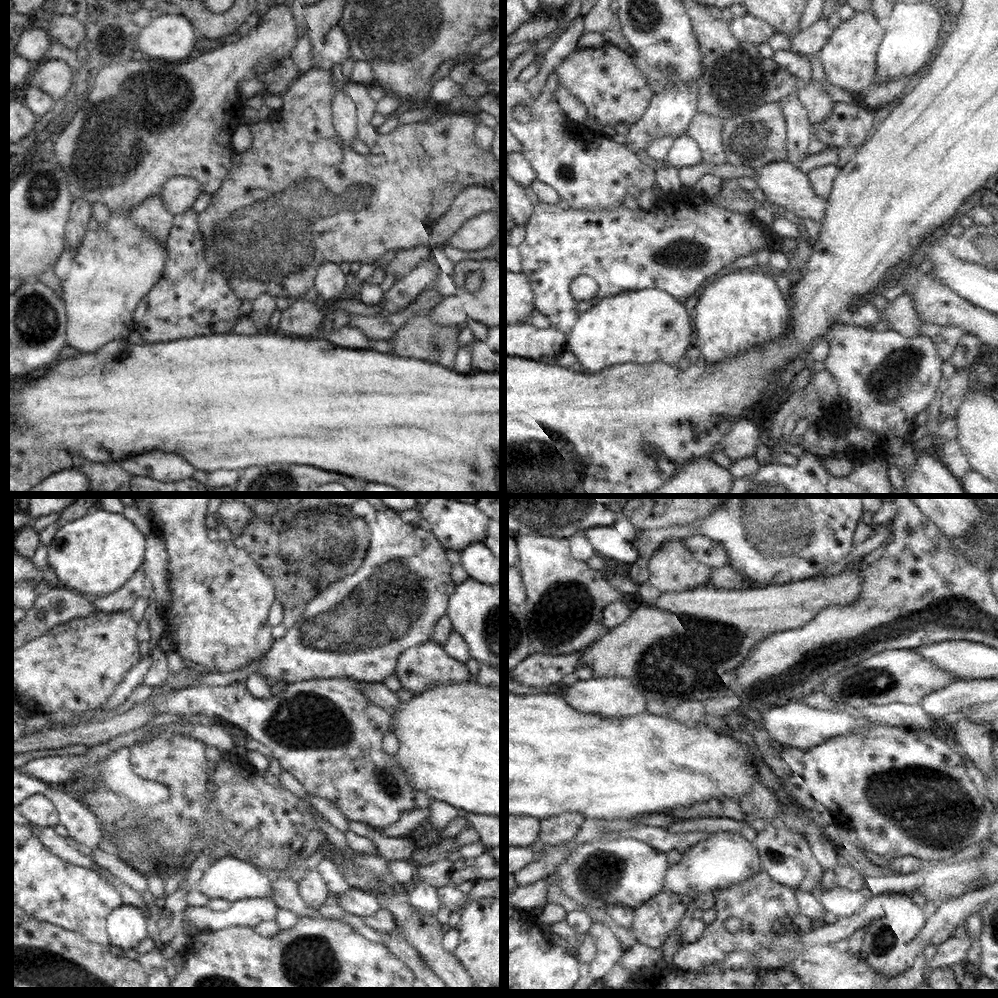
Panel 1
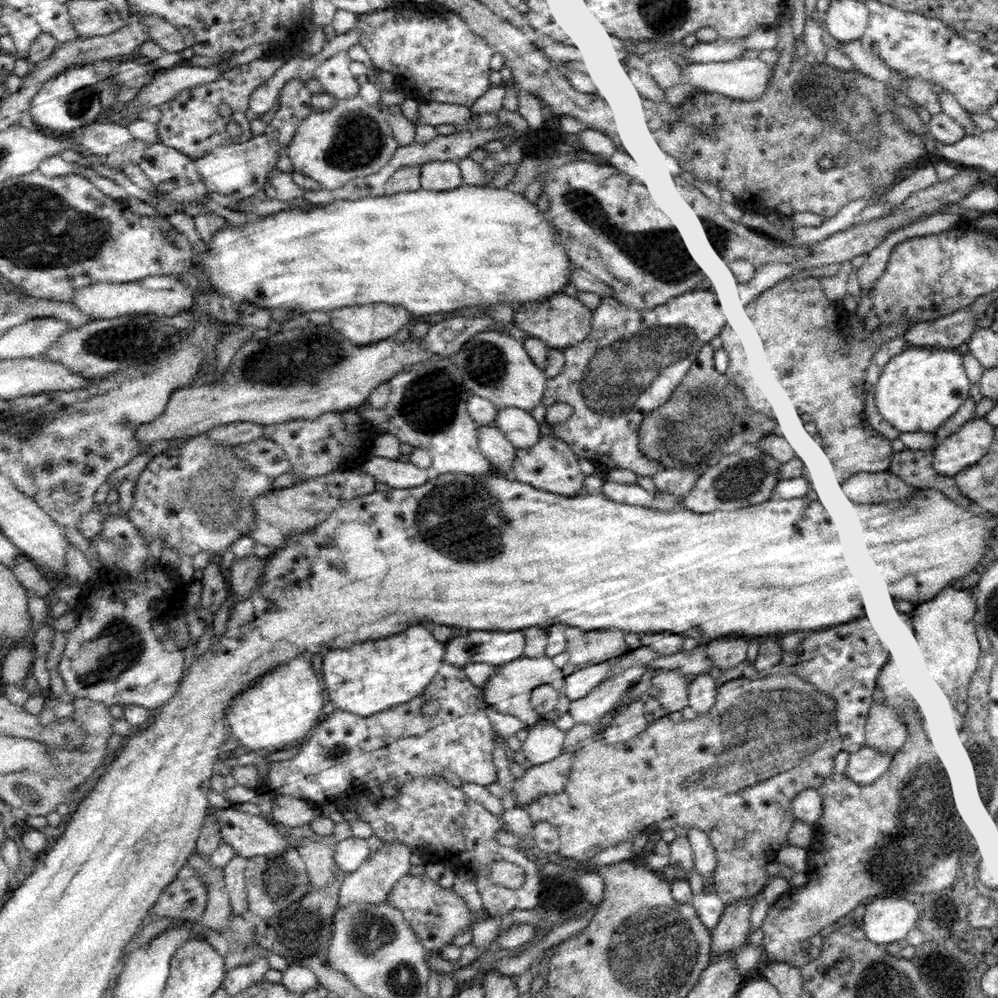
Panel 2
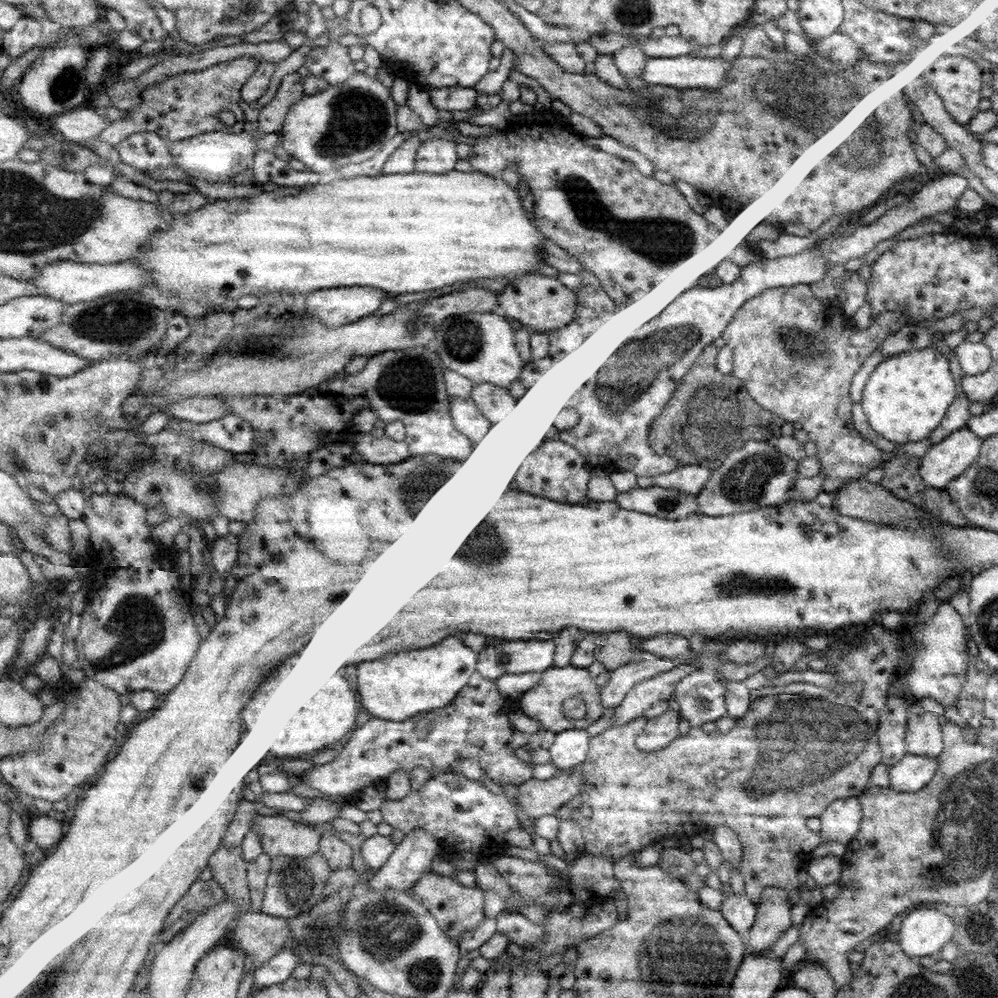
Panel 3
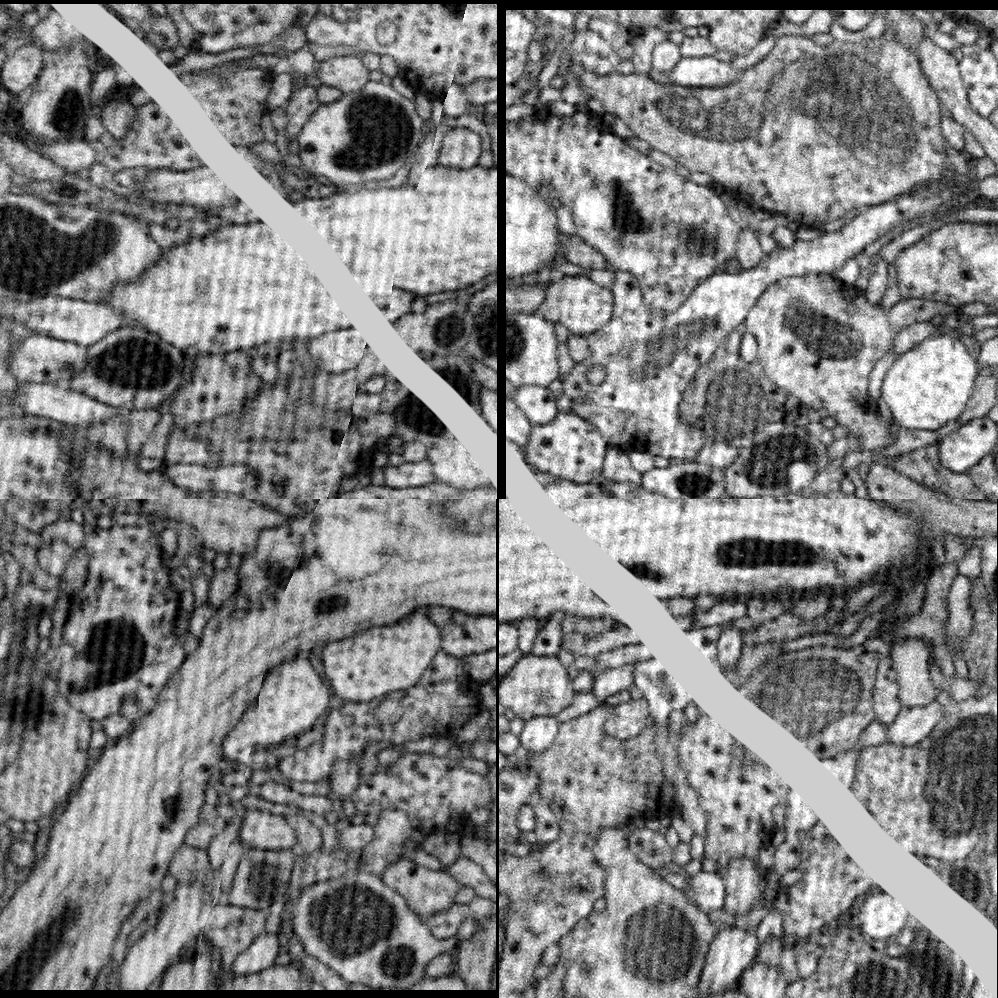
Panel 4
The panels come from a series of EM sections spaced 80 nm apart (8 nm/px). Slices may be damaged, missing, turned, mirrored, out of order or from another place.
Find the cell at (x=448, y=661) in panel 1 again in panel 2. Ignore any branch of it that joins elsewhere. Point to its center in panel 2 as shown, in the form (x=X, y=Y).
(x=563, y=322)

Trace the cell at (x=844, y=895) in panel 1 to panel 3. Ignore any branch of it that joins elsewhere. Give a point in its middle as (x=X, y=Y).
(x=83, y=126)

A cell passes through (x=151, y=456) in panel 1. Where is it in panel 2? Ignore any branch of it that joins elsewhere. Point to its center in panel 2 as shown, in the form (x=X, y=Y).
(x=880, y=487)

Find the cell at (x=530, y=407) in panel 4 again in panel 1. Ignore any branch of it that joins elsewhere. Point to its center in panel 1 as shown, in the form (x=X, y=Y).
(x=478, y=564)

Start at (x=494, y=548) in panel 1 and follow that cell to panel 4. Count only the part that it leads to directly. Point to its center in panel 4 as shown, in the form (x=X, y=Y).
(x=511, y=421)

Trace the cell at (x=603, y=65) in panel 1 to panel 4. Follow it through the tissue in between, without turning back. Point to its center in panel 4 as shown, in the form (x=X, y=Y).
(x=430, y=893)

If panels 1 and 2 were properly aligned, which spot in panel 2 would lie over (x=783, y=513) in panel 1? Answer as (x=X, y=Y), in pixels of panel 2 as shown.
(x=207, y=505)

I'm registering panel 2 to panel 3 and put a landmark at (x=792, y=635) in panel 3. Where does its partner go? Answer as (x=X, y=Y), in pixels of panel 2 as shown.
(x=779, y=629)

